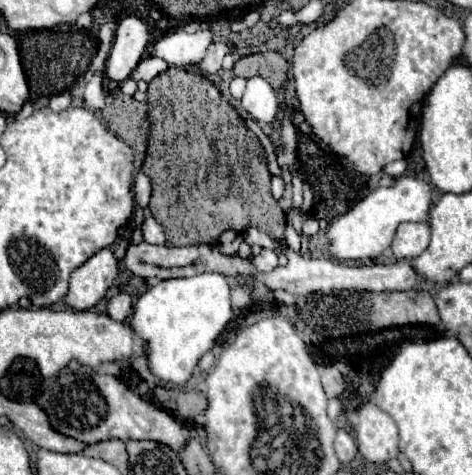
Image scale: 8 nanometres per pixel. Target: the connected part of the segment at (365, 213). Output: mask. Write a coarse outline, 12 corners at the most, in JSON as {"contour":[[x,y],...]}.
{"contour":[[400,176],[328,228],[336,260],[380,256],[424,222],[432,186]]}

